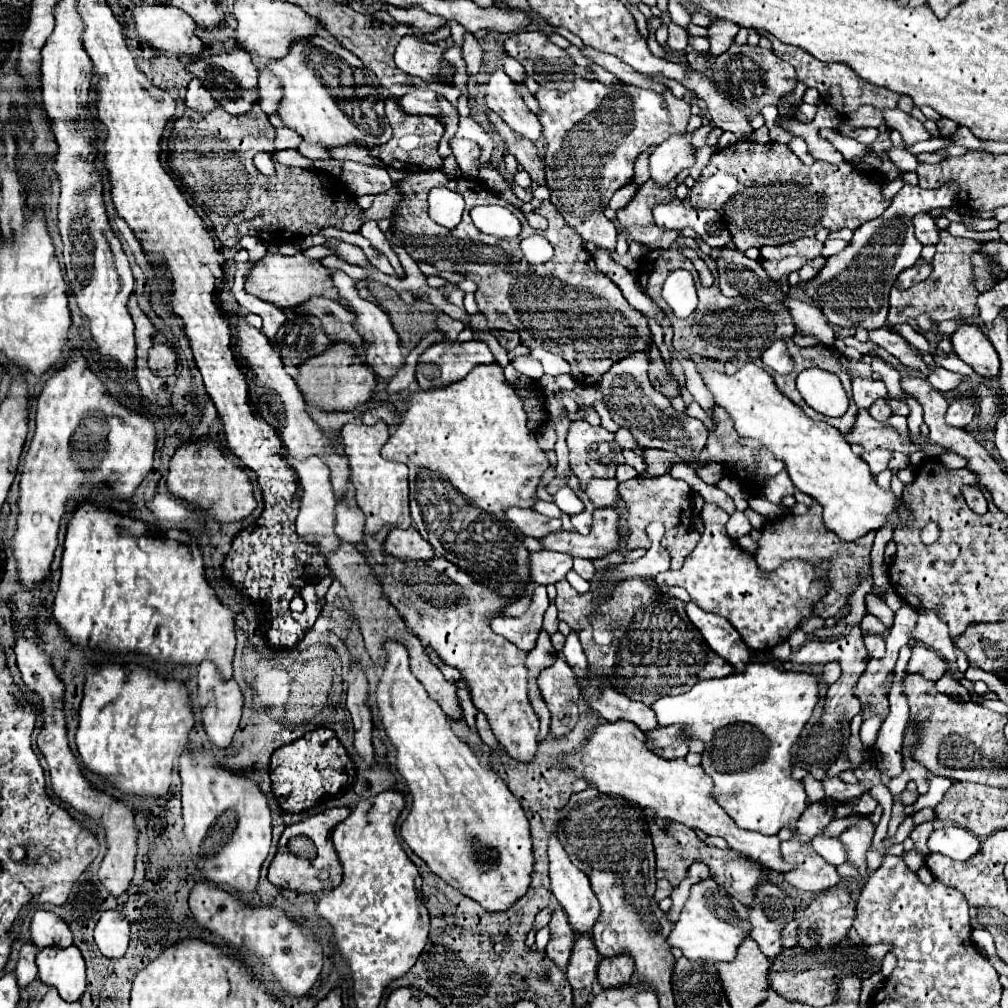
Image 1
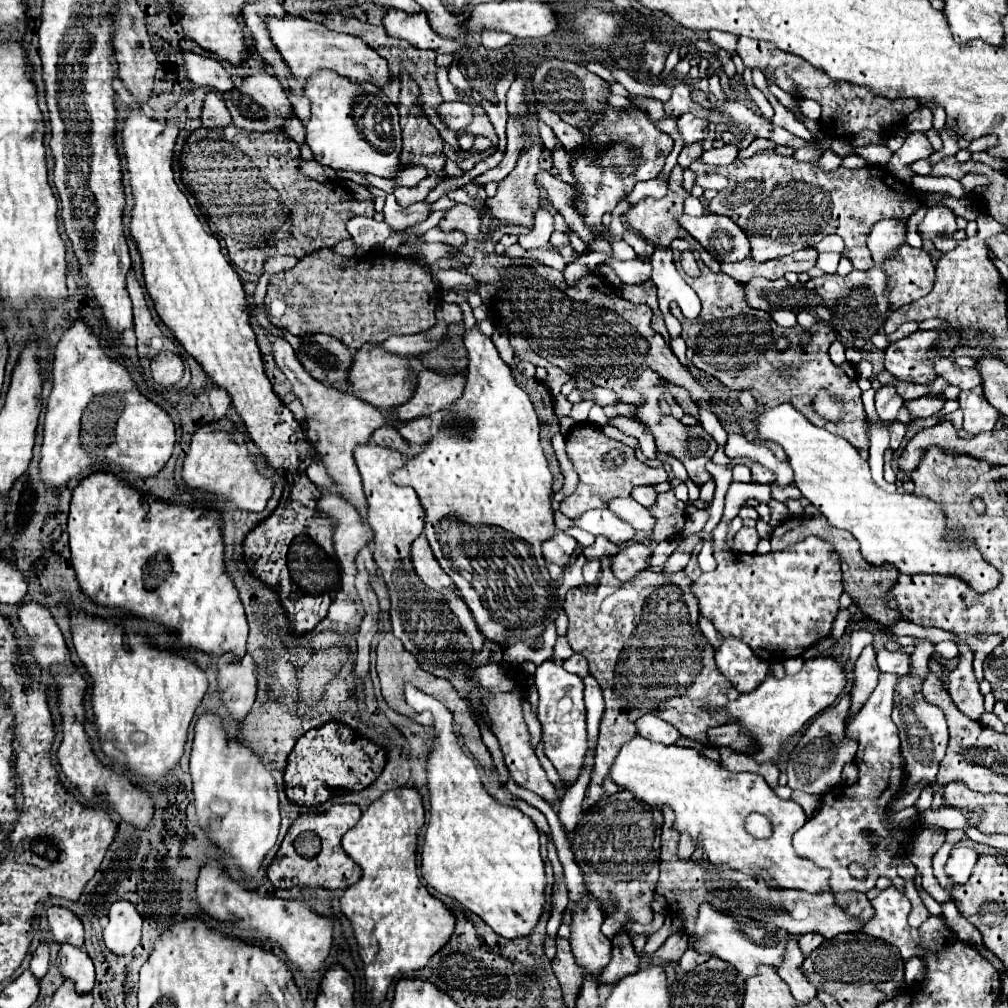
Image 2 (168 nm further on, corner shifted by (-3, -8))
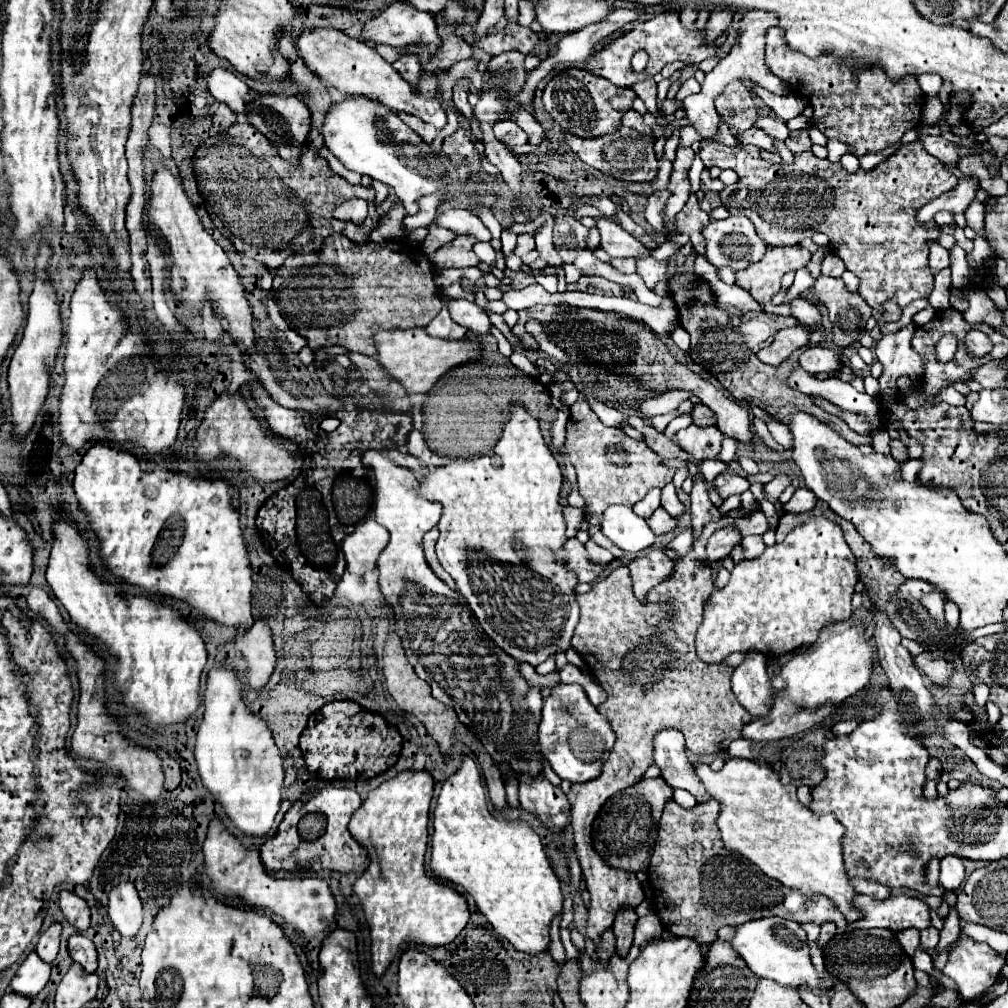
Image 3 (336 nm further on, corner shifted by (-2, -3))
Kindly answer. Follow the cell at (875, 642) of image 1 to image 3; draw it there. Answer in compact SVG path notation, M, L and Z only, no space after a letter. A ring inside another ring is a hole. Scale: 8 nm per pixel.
M931 652L913 656L913 662L917 668L921 668L933 680L933 684L943 684L953 674L953 666L947 660L935 658Z

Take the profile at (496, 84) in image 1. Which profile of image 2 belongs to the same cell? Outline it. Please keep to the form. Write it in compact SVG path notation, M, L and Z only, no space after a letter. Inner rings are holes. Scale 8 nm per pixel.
M532 143L532 147L518 159L514 171L498 185L496 197L488 199L488 207L496 219L506 221L510 225L520 225L520 227L532 227L534 225L534 215L540 209L540 189L536 185L536 175L540 171L540 167L538 167L540 153L542 153L542 145Z

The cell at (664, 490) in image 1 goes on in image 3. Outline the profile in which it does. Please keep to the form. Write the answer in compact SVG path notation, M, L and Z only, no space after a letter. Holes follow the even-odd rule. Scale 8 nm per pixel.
M733 526L717 530L707 541L707 564L715 564L717 560L729 556L731 548L741 540L741 534L737 530L733 530Z

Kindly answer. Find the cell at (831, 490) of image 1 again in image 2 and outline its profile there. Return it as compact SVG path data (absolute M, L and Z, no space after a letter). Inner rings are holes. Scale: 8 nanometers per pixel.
M782 403L778 407L764 407L758 405L758 417L754 419L756 431L760 439L770 439L786 451L790 465L794 469L794 483L800 489L802 497L806 497L826 519L832 527L850 531L862 549L862 555L872 565L892 565L904 575L916 575L916 573L930 573L930 575L952 575L968 583L976 593L986 593L992 587L1000 585L1000 571L984 561L982 553L974 545L960 547L958 543L952 543L952 535L946 527L944 511L936 501L930 501L926 497L914 495L914 493L886 493L882 487L878 487L870 475L868 461L864 461L846 439L832 435L826 429L820 429L812 425L800 411L796 411L792 405Z

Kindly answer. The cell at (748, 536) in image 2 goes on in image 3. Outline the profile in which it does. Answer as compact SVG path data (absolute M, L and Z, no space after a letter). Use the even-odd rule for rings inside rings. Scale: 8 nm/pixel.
M745 536L741 540L741 546L743 546L743 552L745 552L745 558L757 558L763 554L765 550L765 544L763 544L763 538L761 536Z

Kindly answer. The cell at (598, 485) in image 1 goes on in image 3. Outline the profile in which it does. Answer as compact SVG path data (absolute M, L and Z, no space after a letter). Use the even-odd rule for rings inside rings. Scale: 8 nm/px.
M657 508L649 518L645 518L645 522L657 536L667 534L675 528L675 518L671 518L665 508Z

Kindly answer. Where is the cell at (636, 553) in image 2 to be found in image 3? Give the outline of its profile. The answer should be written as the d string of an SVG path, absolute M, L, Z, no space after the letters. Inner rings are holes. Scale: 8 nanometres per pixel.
M651 548L645 550L639 558L633 558L627 562L627 568L631 570L631 580L633 580L633 594L639 600L645 600L645 594L669 578L673 572L673 560L667 558L665 550L661 548Z

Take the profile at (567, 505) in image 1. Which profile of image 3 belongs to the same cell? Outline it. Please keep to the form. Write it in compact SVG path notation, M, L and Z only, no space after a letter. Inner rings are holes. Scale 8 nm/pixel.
M609 506L601 518L601 532L623 552L639 552L655 542L645 520L629 506Z

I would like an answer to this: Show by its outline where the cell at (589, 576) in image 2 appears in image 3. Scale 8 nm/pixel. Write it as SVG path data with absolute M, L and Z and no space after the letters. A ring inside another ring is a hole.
M589 540L589 542L585 544L585 548L587 548L589 560L591 560L593 564L609 564L609 562L613 560L613 554L611 554L609 550L605 550L605 548L597 546L593 540Z

